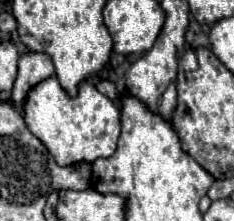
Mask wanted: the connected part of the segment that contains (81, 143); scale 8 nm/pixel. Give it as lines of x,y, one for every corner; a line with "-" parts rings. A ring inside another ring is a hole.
55,76
43,80
29,92
23,118
27,128
45,144
45,148
49,148
49,154
61,166
109,158
117,148
121,132
121,112
117,104
103,96
93,82
83,82
79,86
79,94
69,98

